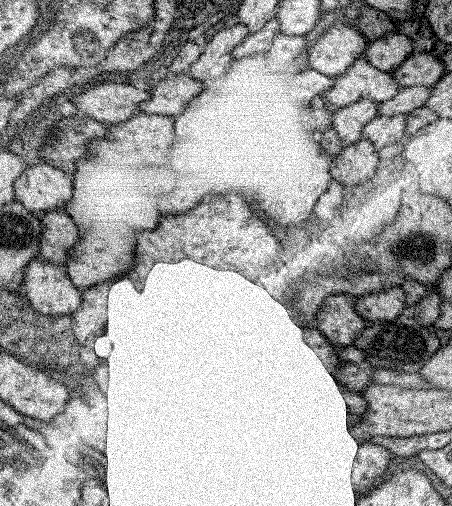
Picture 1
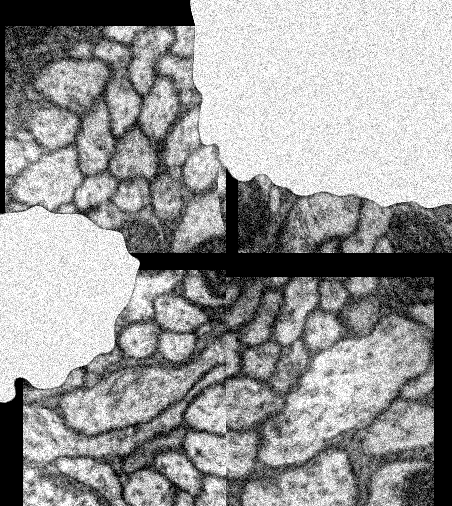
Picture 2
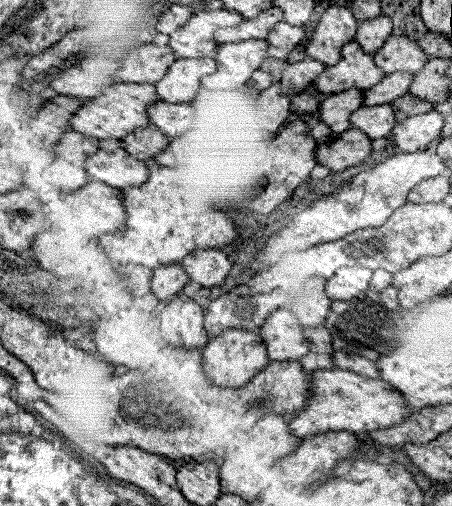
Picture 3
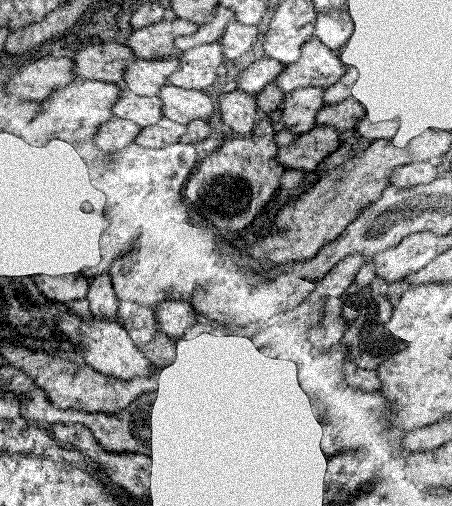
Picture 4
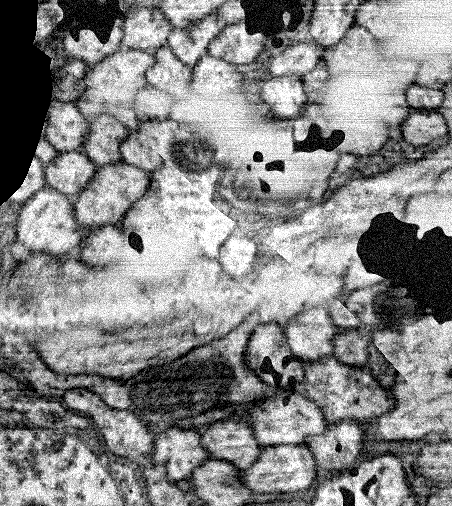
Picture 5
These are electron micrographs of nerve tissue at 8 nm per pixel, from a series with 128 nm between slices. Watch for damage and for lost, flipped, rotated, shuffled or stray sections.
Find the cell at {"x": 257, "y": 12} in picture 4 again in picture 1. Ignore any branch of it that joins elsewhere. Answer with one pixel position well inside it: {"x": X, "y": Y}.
{"x": 297, "y": 14}

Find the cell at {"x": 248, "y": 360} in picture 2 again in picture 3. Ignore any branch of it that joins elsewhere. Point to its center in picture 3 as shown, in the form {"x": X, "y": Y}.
{"x": 320, "y": 340}

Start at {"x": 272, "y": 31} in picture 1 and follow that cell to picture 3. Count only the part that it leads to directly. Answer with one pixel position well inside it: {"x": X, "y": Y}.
{"x": 257, "y": 29}

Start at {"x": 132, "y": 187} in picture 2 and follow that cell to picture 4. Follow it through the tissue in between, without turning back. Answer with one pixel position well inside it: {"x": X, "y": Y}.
{"x": 153, "y": 137}

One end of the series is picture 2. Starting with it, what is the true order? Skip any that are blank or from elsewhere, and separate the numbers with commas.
2, 5, 4, 3, 1

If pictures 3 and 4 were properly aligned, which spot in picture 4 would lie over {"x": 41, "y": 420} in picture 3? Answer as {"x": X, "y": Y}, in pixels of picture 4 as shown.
{"x": 60, "y": 438}

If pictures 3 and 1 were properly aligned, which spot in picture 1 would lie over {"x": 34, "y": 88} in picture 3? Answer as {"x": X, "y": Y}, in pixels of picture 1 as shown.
{"x": 32, "y": 104}

